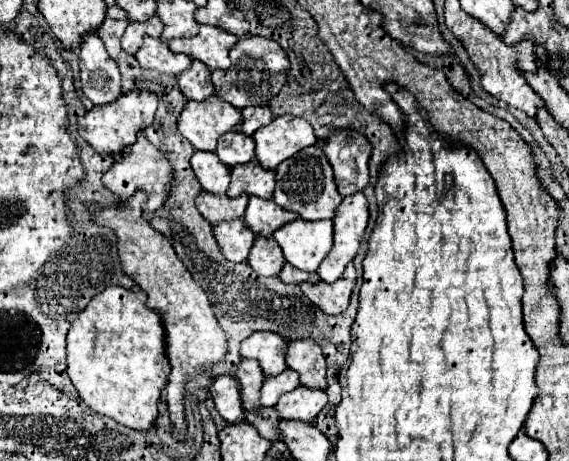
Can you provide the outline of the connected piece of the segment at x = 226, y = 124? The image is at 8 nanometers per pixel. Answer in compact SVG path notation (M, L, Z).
M217 95L205 101L187 101L179 131L197 151L215 151L217 139L227 131L241 131L241 111Z

